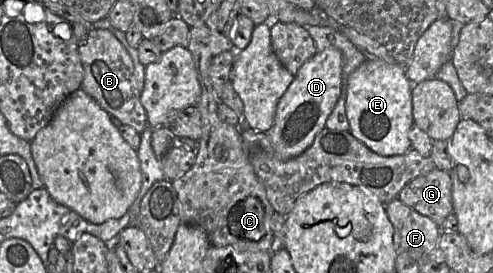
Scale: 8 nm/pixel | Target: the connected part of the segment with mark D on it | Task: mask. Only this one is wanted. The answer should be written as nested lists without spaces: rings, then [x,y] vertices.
[[[336,48],[316,52],[299,69],[288,89],[280,98],[274,124],[268,133],[275,153],[289,159],[301,155],[308,149],[316,135],[325,128],[325,123],[334,109],[342,86],[344,58]]]

